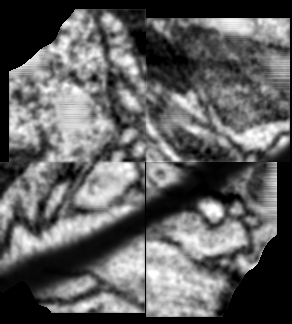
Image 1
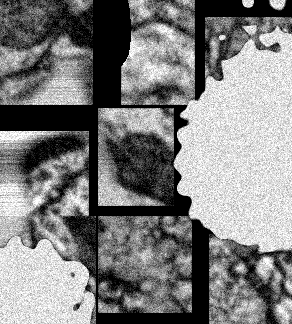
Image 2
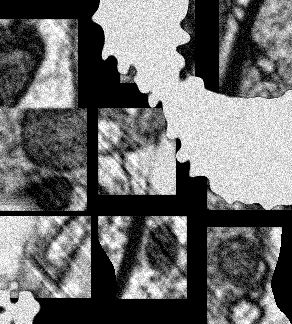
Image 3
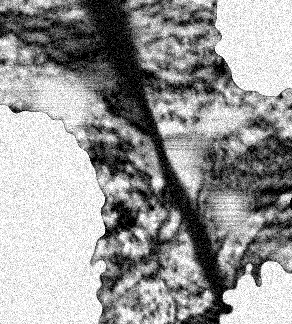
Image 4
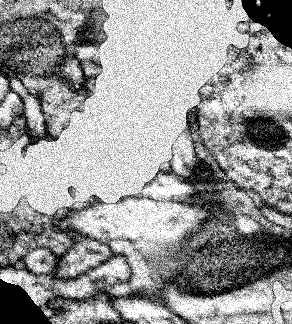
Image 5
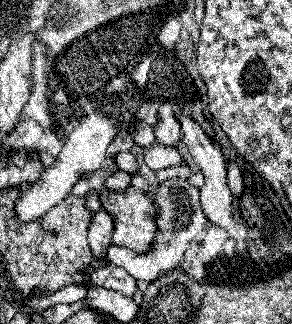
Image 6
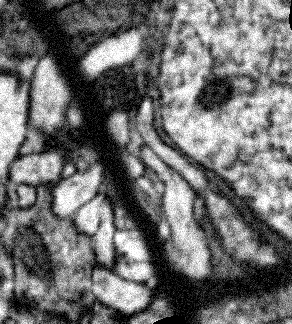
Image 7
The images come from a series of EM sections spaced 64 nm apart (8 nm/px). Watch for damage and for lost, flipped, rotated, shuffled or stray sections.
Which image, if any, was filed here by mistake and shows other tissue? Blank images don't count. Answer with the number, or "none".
4

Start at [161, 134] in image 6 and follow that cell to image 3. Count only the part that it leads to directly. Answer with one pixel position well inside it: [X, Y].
[103, 134]

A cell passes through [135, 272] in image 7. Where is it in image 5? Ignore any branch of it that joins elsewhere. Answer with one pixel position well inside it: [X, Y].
[11, 105]

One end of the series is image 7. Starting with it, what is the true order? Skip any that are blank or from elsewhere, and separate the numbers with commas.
7, 6, 5, 3, 2, 1

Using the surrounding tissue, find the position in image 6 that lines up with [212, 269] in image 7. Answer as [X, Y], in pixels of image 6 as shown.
[255, 257]

